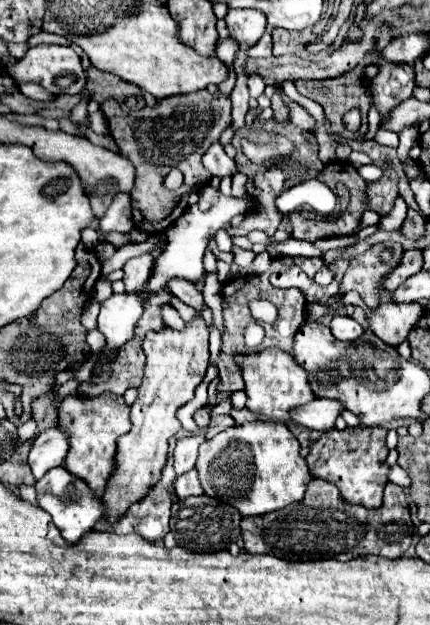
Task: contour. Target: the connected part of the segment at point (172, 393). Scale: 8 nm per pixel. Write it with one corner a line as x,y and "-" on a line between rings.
202,316
186,322
184,330
172,330
166,326
160,332
148,332
142,348
146,354
146,370
144,380
138,386
138,398
130,412
132,430
118,438
116,470
112,472
112,478
108,478
108,486
104,490
110,524
118,522
132,504
140,502
140,498
144,498
144,494
160,482
168,460
168,438
182,428
176,420
176,410
194,398
194,390
202,382
210,364
208,326

